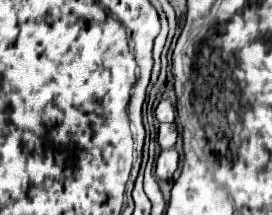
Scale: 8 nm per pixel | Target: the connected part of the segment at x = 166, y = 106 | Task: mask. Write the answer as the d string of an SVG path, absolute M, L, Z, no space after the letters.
M160 101L156 107L156 119L164 123L174 123L176 121L176 107L170 101Z

